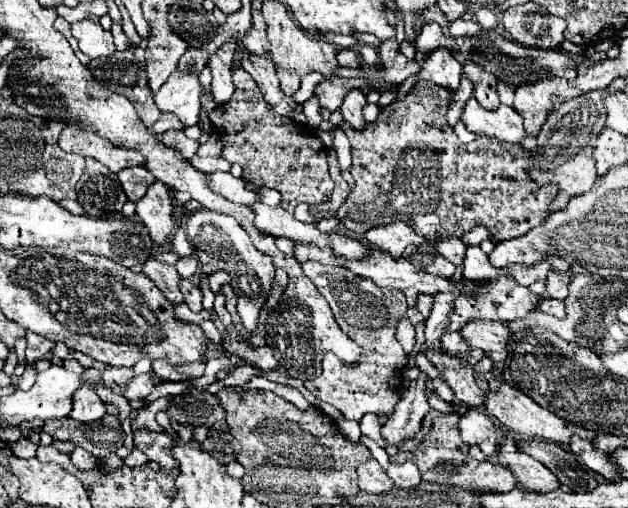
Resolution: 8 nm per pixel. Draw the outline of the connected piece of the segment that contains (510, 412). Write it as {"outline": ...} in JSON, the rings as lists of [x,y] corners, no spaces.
{"outline":[[[506,382],[500,386],[498,392],[488,392],[488,398],[486,398],[484,406],[486,406],[486,410],[496,420],[500,420],[510,430],[518,432],[522,438],[540,438],[540,440],[558,442],[558,444],[570,444],[572,436],[580,436],[580,438],[588,438],[588,440],[594,440],[596,438],[594,432],[590,432],[590,430],[586,430],[582,426],[576,426],[576,424],[570,424],[570,422],[558,418],[556,414],[552,414],[550,410],[544,410],[542,406],[538,406],[536,402],[532,402],[532,398],[528,398],[520,390],[508,386]]]}

